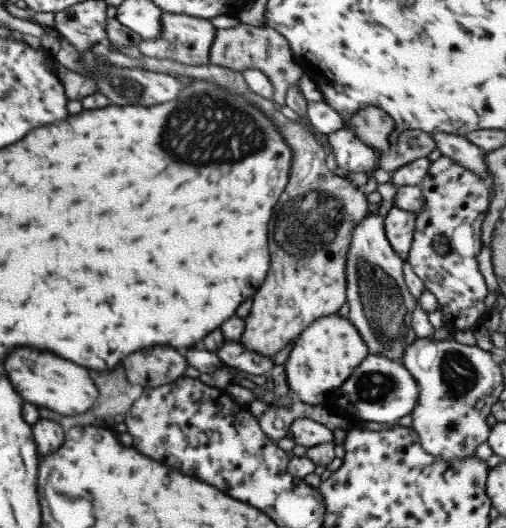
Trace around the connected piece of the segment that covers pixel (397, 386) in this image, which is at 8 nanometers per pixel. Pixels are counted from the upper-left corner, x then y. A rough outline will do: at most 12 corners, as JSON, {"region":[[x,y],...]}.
{"region":[[367,354],[336,392],[348,418],[388,425],[418,385],[403,364]]}

